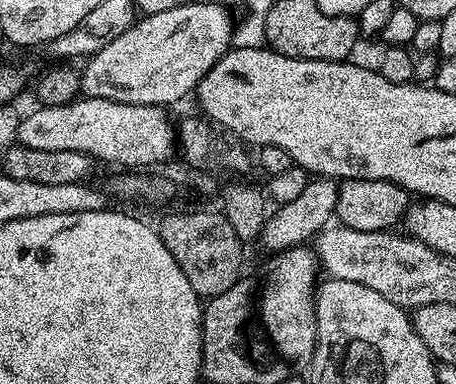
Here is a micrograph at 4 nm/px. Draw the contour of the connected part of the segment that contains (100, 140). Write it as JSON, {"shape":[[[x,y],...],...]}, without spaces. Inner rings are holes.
{"shape":[[[83,97],[64,105],[35,107],[31,114],[19,122],[18,144],[37,147],[37,151],[81,151],[96,162],[109,161],[119,167],[147,167],[159,165],[177,153],[177,129],[167,118],[168,110],[158,105],[134,105],[117,103],[109,99]]]}

